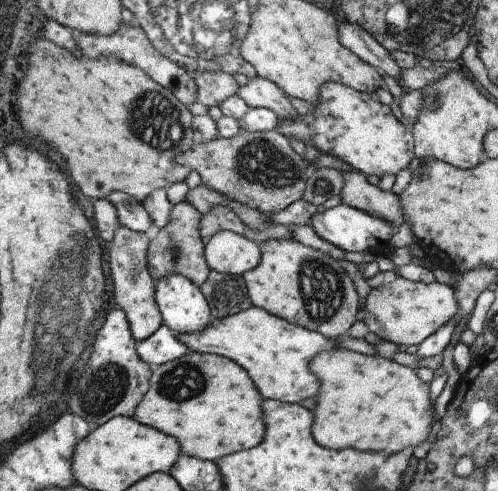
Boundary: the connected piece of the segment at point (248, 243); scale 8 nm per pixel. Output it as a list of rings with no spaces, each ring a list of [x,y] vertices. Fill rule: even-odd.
[[[232,230],[216,234],[208,242],[206,254],[213,270],[234,276],[245,276],[250,270],[256,270],[263,258],[258,242]]]

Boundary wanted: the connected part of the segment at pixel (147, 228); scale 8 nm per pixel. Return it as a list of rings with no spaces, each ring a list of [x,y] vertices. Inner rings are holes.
[[[118,191],[110,194],[109,199],[120,211],[121,224],[138,232],[151,233],[155,237],[160,229],[156,226],[152,214],[141,199],[126,192]]]

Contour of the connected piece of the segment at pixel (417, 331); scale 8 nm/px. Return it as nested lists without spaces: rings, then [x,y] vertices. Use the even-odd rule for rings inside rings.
[[[398,275],[393,282],[383,283],[370,291],[362,307],[361,318],[369,333],[376,334],[381,340],[409,346],[419,345],[440,326],[459,316],[458,313],[458,300],[450,286],[438,281],[425,284]]]

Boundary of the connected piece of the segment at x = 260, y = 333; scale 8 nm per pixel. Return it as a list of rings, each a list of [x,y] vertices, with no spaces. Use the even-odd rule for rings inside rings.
[[[256,306],[234,316],[214,319],[206,330],[196,334],[180,334],[178,338],[197,352],[218,353],[241,363],[249,370],[266,398],[280,398],[281,401],[298,404],[306,398],[314,398],[320,388],[320,380],[310,372],[310,358],[338,347],[338,342],[334,342],[333,338],[322,336]]]

